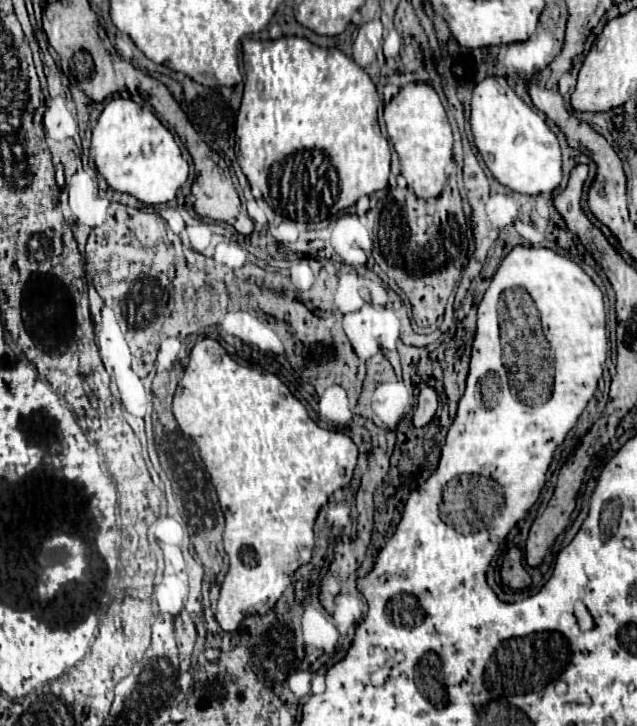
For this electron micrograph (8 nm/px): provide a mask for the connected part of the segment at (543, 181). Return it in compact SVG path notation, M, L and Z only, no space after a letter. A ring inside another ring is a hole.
M491 76L491 78L481 80L473 88L469 124L471 124L473 136L475 136L475 146L481 152L483 162L491 170L493 178L497 182L501 182L503 186L507 186L519 194L537 196L541 192L553 192L561 184L561 180L563 180L563 156L561 156L561 146L559 146L557 136L551 132L545 118L541 118L535 109L525 104L515 94L515 90L505 82L505 78Z

